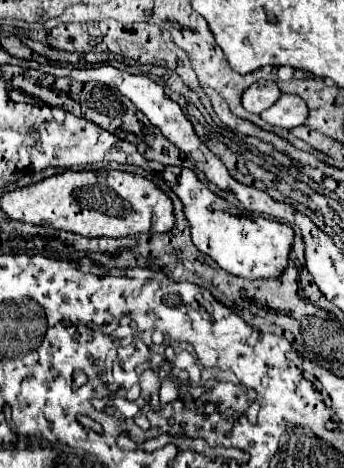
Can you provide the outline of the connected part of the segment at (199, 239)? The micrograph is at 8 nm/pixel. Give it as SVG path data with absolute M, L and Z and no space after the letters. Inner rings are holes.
M175 167L173 193L183 203L183 213L191 225L191 239L195 247L217 261L219 267L245 279L271 279L283 273L283 265L287 265L287 253L293 243L291 225L271 221L261 215L249 217L247 213L233 211L223 197L211 193L209 187L185 167Z

